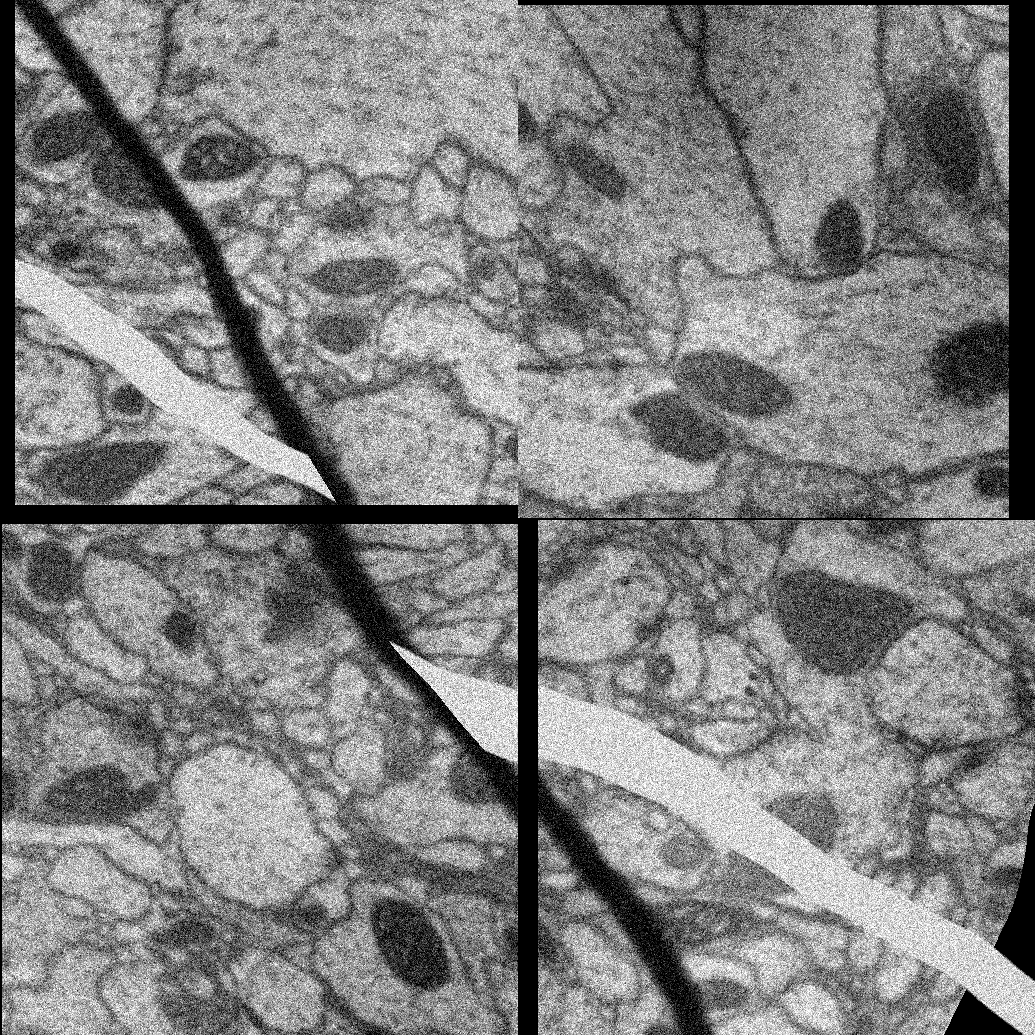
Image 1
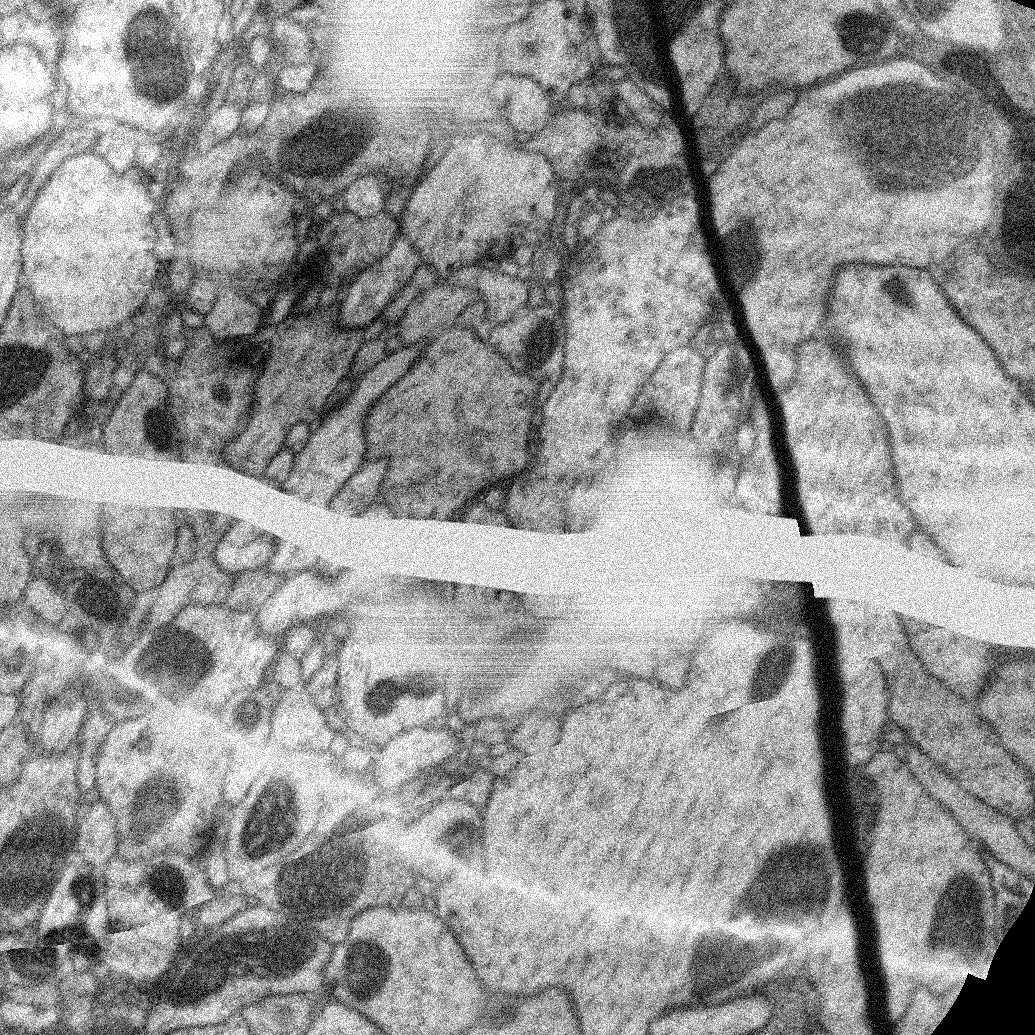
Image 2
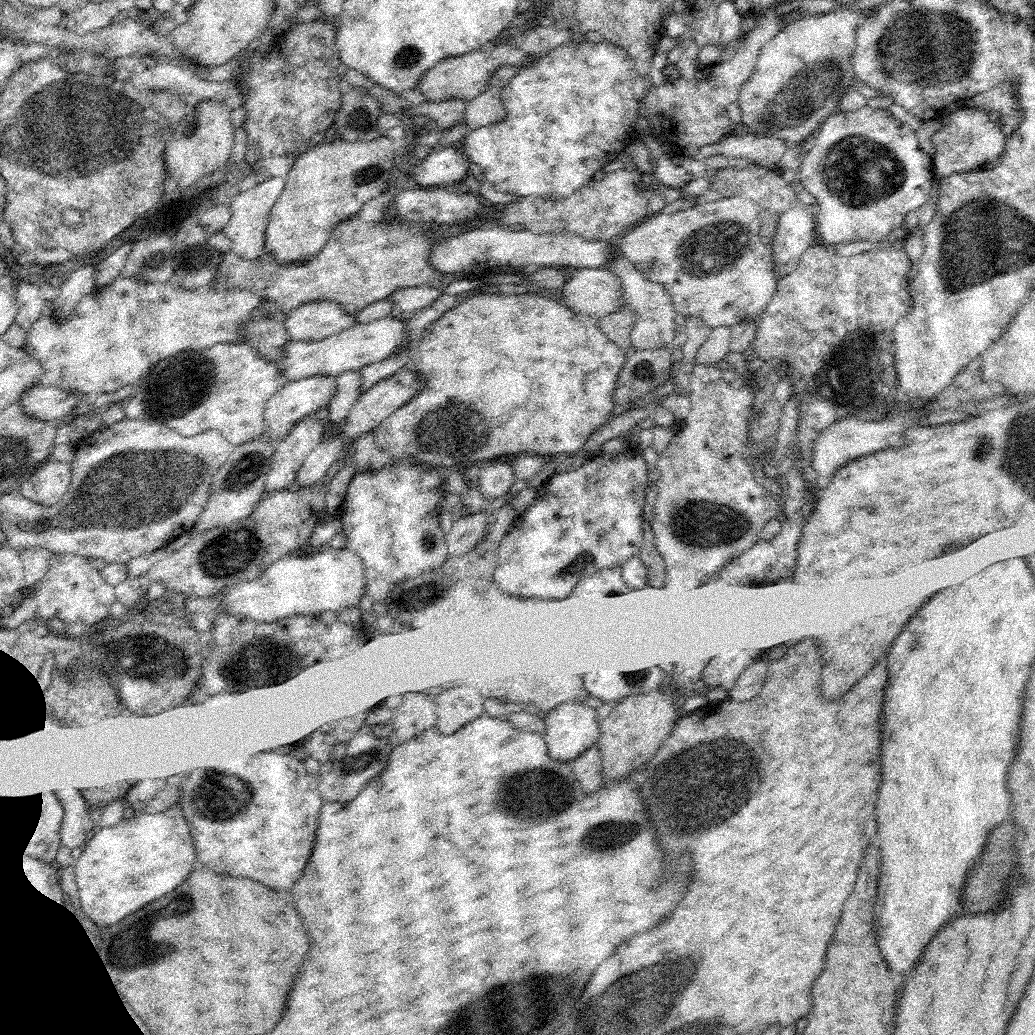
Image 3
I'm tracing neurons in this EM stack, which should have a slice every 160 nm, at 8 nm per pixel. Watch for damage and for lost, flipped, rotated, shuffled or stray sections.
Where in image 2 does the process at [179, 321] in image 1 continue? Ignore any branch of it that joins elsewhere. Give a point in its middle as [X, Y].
[320, 689]

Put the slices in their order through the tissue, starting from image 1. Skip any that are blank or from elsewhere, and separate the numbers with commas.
1, 2, 3

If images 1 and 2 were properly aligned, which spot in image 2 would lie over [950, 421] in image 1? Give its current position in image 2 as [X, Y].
[881, 108]

